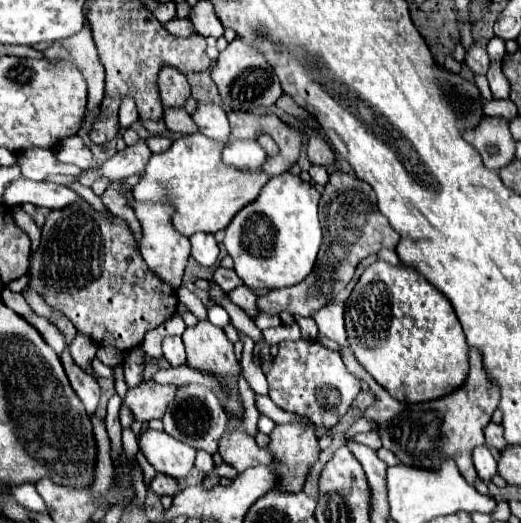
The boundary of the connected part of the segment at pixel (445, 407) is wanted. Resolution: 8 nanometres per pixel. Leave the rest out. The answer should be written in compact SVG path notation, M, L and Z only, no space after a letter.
M341 346L341 357L348 371L368 385L370 390L378 396L378 402L372 404L364 416L380 424L380 436L382 436L384 448L390 448L400 458L402 464L420 466L420 468L438 468L446 456L452 456L460 468L460 474L466 478L466 482L474 484L478 474L472 464L472 448L478 444L484 444L482 430L490 422L492 412L498 408L498 402L500 402L500 390L484 370L482 354L478 348L470 348L470 374L464 386L440 400L432 400L426 404L406 404L406 402L394 400L362 368L349 347Z

